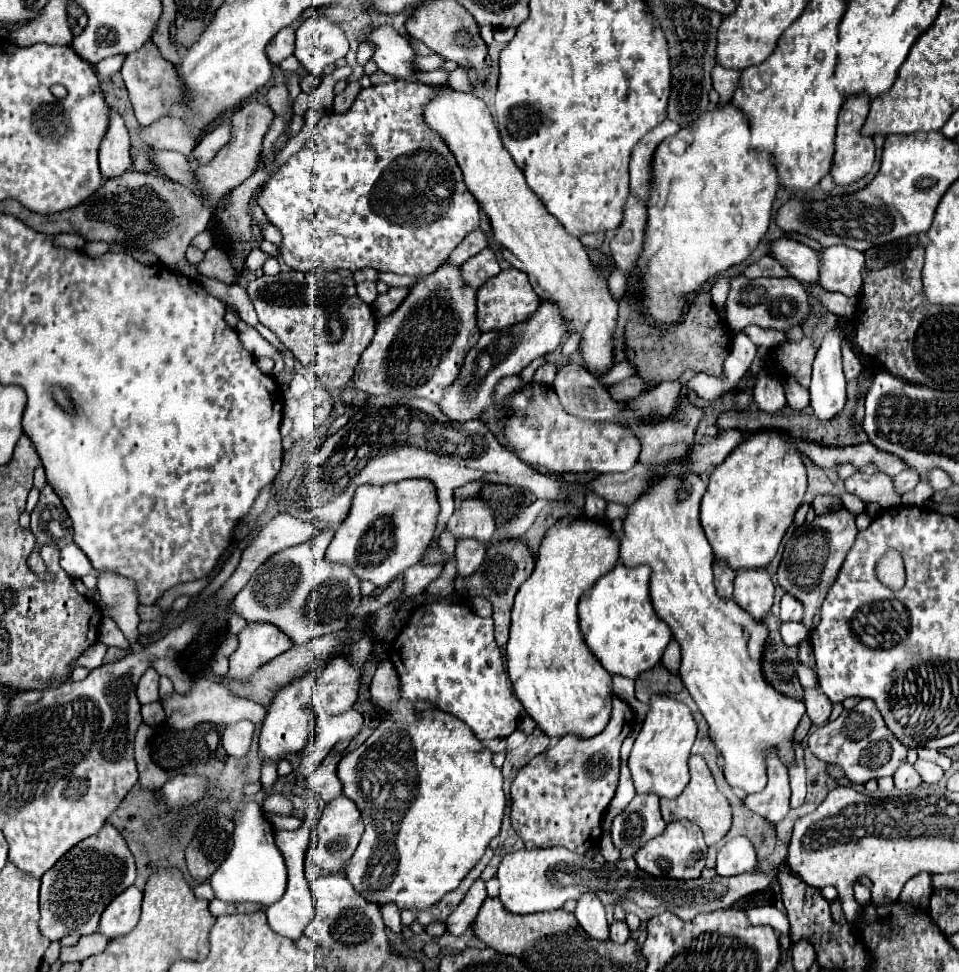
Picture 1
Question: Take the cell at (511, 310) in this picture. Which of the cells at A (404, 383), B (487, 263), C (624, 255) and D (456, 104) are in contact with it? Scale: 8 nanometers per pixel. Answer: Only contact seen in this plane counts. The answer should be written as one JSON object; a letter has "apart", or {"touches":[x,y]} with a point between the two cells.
{"A":{"touches":[476,313]},"B":{"touches":[487,280]},"C":"apart","D":{"touches":[528,280]}}

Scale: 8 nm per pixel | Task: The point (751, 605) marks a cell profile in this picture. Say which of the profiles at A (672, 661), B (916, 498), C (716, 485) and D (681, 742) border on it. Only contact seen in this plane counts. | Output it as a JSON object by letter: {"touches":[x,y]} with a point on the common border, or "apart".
{"A":"apart","B":"apart","C":{"touches":[750,569]},"D":"apart"}

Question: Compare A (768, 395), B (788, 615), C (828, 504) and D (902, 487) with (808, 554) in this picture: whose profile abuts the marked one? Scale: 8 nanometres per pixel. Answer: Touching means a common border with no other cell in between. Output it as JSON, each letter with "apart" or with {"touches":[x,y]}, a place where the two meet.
{"A":"apart","B":{"touches":[797,601]},"C":{"touches":[829,512]},"D":"apart"}

